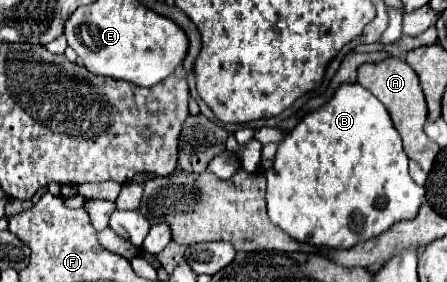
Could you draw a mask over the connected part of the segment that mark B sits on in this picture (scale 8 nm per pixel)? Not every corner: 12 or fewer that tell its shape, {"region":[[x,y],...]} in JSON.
{"region":[[360,84],[280,142],[270,220],[352,248],[410,220],[424,188]]}

